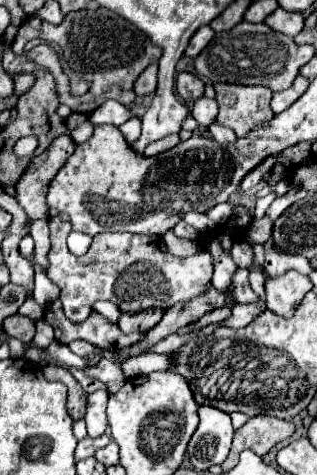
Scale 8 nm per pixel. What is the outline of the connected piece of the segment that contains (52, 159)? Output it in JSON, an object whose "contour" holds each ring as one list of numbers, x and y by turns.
{"contour":[[70,135,56,137,50,147,36,157,30,163,30,169,26,169,26,175,16,183,18,191,18,203,26,211,30,219,46,219,48,207,46,207,46,187,50,179,58,173,58,169,66,163,66,159,74,153,76,143,70,139]]}

